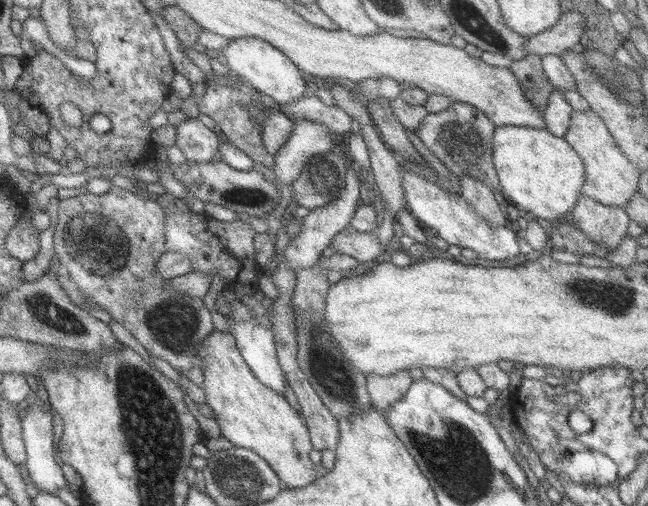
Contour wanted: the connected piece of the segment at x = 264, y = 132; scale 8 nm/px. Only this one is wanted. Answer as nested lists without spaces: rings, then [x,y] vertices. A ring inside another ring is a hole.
[[[266,102],[261,108],[261,114],[256,118],[265,150],[273,156],[289,137],[293,129],[293,121],[281,114],[277,105]]]

